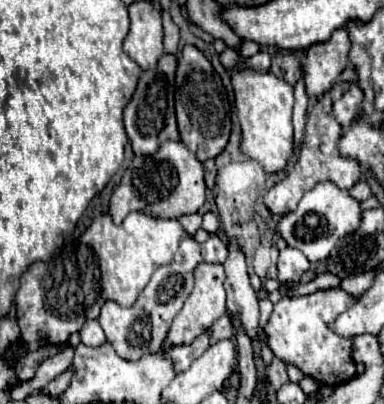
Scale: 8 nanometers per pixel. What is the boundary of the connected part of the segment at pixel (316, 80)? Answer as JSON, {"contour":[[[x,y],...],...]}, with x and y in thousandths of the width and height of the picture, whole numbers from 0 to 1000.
{"contour":[[[875,72],[849,106],[823,106],[792,141],[792,200],[807,240],[833,240],[875,205],[906,161],[911,92],[901,72]]]}

